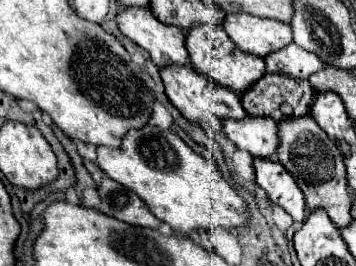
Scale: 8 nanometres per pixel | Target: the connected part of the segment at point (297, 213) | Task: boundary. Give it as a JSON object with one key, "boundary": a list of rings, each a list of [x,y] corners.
{"boundary":[[[254,159],[256,183],[268,193],[270,201],[284,207],[296,221],[304,221],[306,203],[292,175],[272,159]]]}

